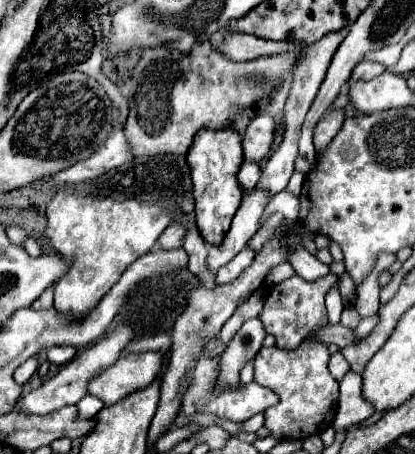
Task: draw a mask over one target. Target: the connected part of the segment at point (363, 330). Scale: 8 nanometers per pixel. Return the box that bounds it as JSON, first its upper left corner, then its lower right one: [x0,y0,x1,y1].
[353,316,379,338]

